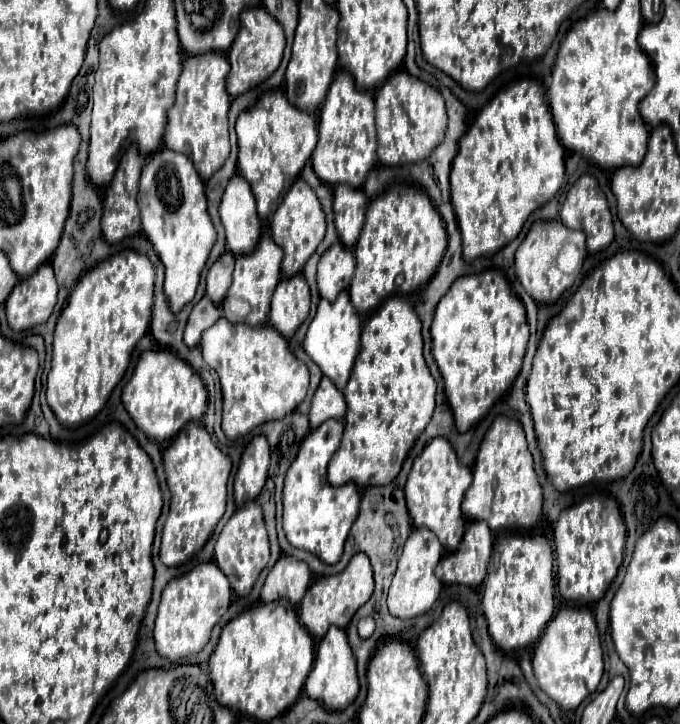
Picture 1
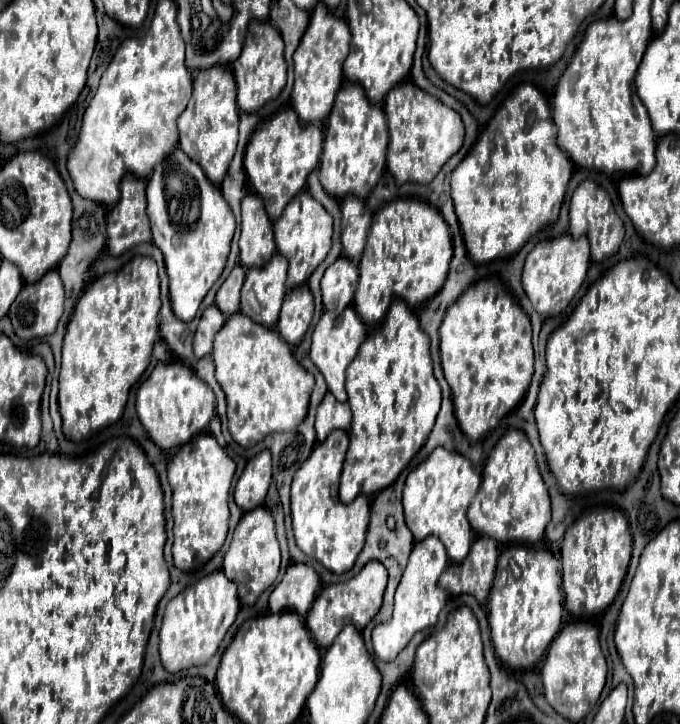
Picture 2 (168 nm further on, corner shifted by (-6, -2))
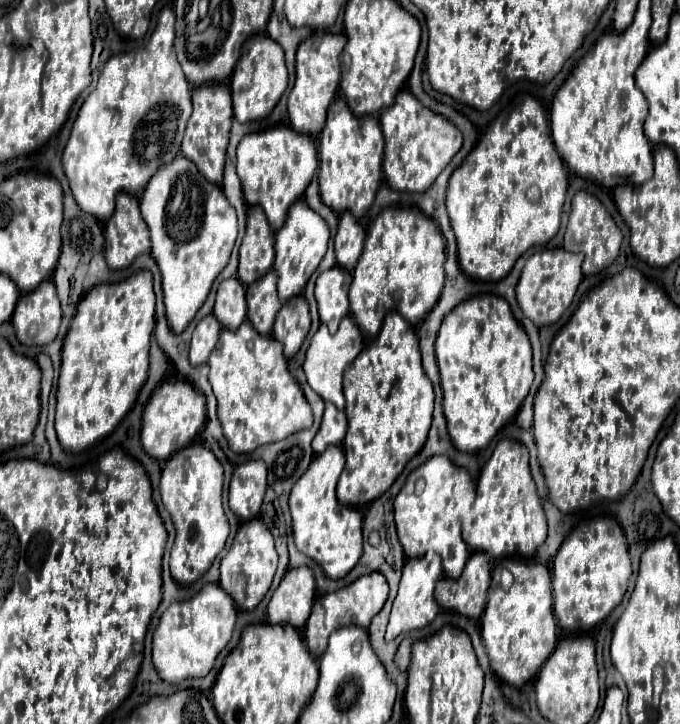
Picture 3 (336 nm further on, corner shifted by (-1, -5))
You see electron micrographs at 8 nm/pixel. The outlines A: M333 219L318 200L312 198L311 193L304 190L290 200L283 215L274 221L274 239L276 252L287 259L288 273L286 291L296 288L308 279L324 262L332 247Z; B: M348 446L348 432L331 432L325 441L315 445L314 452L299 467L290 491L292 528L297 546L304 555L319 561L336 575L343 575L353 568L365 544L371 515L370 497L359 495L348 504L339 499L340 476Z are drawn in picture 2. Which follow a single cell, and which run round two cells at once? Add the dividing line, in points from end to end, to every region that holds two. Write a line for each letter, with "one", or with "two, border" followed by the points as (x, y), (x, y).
A: one
B: one

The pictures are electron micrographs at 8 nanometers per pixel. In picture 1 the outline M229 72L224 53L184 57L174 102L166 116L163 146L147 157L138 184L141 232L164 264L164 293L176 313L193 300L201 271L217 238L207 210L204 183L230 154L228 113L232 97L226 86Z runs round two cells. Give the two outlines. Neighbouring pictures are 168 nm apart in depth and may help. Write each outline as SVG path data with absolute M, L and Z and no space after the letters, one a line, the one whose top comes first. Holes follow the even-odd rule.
M224 53L186 55L176 84L174 102L166 116L162 143L168 150L185 154L203 183L217 172L230 154L228 113L232 97L227 92L230 65Z
M162 146L147 157L138 184L137 205L140 212L142 234L145 235L165 267L164 290L169 307L178 313L195 296L199 278L206 266L217 234L207 210L204 183L193 167L193 162L180 152L173 152Z

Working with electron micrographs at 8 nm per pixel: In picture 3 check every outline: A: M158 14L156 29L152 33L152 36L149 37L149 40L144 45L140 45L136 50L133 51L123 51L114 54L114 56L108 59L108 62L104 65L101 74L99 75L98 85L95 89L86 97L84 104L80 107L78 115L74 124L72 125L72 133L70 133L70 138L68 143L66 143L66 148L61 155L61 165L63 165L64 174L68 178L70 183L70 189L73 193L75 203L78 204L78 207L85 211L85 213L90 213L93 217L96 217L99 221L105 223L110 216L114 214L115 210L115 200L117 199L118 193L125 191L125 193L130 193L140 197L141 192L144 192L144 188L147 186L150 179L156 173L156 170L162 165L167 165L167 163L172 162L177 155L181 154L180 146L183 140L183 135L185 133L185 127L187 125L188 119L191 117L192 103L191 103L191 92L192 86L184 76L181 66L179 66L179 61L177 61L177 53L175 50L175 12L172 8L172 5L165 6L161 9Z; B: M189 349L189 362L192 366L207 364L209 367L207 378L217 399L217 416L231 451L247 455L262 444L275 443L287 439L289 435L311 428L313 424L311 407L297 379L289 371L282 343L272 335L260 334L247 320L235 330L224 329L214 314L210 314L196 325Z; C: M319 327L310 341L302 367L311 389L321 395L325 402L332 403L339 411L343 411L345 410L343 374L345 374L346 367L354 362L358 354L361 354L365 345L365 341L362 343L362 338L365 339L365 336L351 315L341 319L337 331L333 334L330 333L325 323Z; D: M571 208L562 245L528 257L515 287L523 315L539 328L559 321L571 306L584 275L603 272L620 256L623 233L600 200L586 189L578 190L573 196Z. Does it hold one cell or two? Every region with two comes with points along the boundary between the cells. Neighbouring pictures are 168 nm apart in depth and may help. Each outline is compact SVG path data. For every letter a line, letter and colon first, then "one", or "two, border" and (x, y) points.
A: one
B: two, border (223, 328), (209, 353), (207, 363)
C: one
D: two, border (560, 246), (582, 255), (581, 270), (583, 275)

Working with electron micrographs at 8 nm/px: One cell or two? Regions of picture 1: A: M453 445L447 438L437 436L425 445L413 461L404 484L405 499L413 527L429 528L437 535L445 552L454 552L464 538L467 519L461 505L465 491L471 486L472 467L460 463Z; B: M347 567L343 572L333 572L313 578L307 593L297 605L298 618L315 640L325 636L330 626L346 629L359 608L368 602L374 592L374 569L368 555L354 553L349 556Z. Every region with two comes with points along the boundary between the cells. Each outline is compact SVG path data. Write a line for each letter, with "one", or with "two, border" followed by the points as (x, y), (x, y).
A: one
B: one

